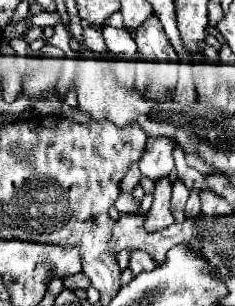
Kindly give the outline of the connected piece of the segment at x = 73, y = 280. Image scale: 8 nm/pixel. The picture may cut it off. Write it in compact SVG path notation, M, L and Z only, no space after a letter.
M83 272L65 277L63 279L63 283L67 289L81 288L86 290L91 286L90 280L84 275Z

